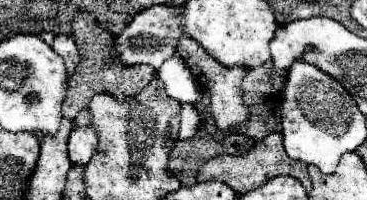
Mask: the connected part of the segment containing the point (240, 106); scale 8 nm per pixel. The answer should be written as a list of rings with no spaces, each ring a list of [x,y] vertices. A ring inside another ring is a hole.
[[[183,36],[179,40],[179,46],[177,46],[177,52],[179,56],[185,60],[185,64],[189,66],[189,70],[193,72],[195,78],[205,78],[205,80],[199,80],[211,94],[211,112],[213,112],[213,118],[219,126],[219,130],[229,130],[231,126],[239,124],[239,122],[245,122],[247,116],[249,116],[249,106],[243,102],[243,96],[241,96],[241,82],[247,74],[247,68],[245,66],[223,66],[219,64],[213,56],[209,56],[205,52],[205,48],[201,44],[197,44],[193,38],[189,36]]]

